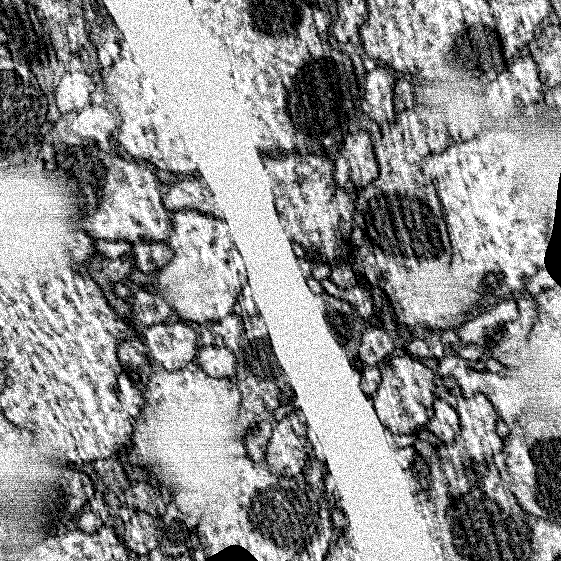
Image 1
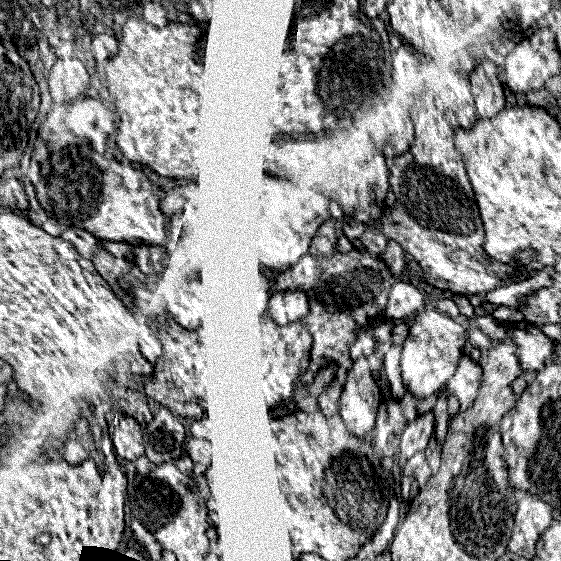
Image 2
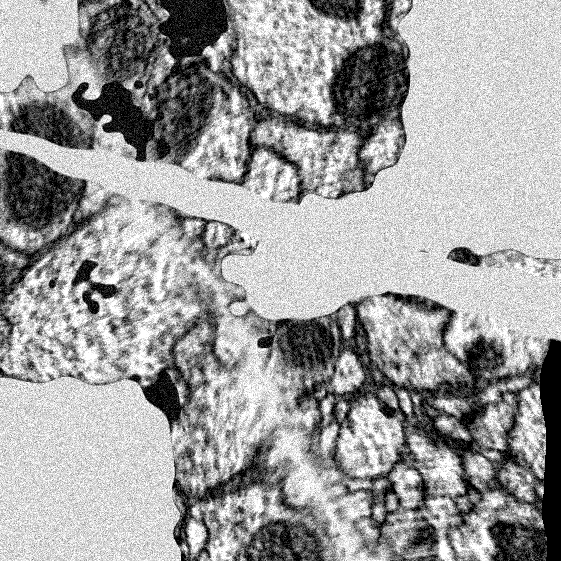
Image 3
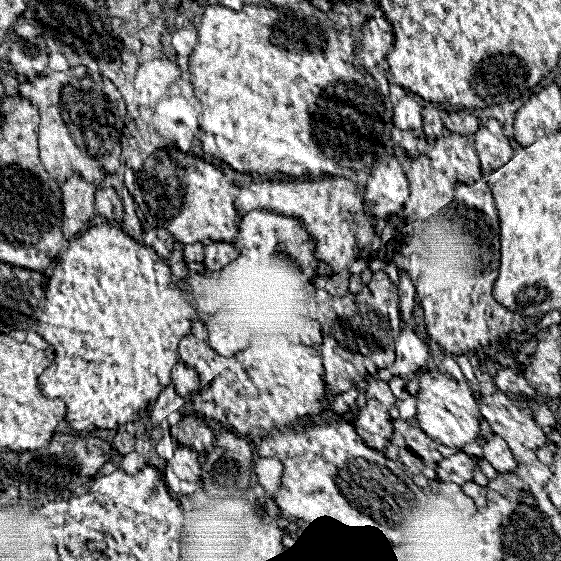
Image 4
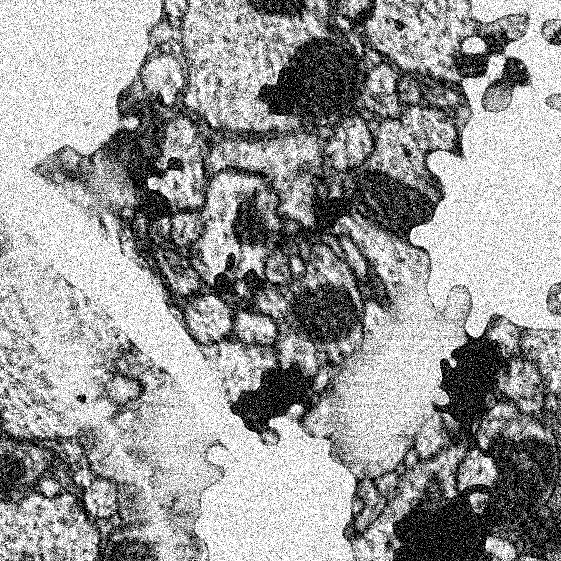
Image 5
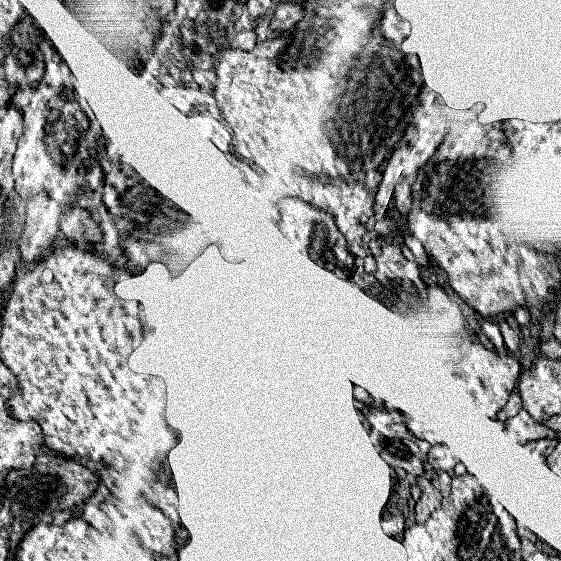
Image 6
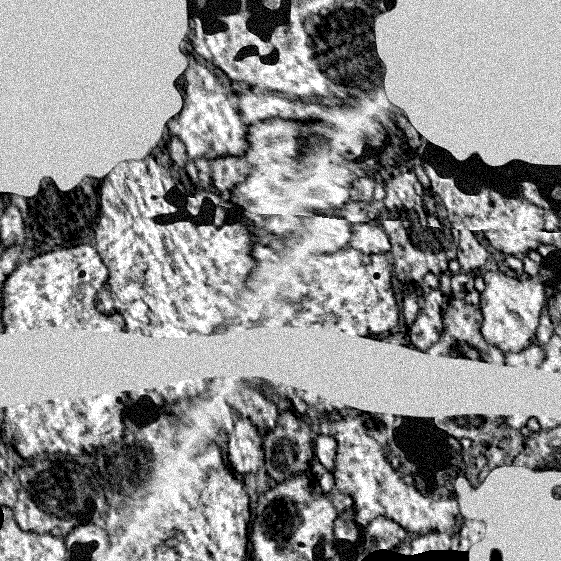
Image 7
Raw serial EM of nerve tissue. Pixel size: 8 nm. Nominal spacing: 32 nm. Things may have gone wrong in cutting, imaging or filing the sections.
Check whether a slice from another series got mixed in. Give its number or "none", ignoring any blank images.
none

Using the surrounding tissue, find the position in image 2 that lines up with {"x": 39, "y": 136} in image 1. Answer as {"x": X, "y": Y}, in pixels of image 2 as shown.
{"x": 33, "y": 131}

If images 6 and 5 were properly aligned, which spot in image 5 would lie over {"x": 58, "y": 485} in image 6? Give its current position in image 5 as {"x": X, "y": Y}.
{"x": 14, "y": 468}

